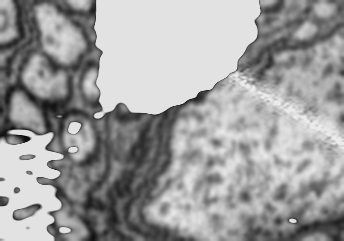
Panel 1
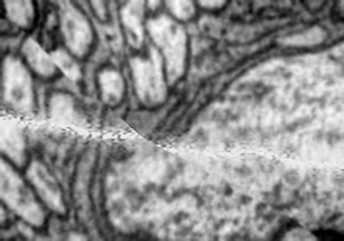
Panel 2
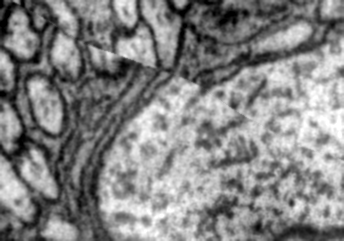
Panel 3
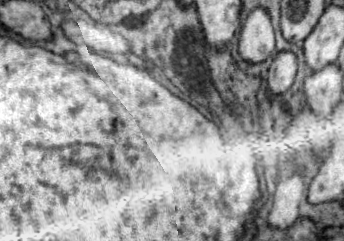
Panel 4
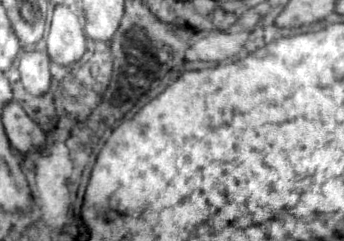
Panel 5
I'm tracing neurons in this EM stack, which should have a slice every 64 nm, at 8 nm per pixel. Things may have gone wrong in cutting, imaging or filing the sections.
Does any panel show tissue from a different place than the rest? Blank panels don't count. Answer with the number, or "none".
none

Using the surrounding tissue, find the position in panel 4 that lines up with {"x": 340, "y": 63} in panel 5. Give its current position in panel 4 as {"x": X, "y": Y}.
{"x": 0, "y": 72}

